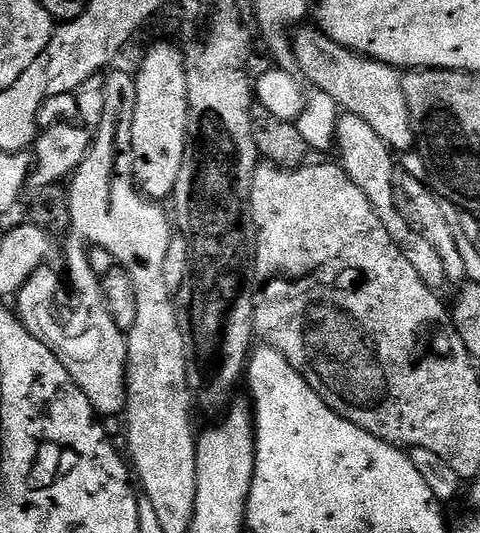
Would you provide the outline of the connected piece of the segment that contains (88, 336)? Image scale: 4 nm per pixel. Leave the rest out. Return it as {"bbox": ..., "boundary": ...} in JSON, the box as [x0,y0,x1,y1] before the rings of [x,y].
{"bbox":[16,71,172,417],"boundary":[[[111,71],[105,77],[106,101],[102,124],[96,130],[92,147],[82,159],[82,164],[74,173],[68,184],[69,193],[69,228],[74,237],[66,244],[66,264],[70,267],[70,284],[74,287],[75,296],[66,292],[62,280],[50,269],[43,266],[28,278],[28,282],[20,289],[16,297],[16,311],[22,325],[31,332],[72,374],[76,386],[88,398],[95,413],[99,417],[121,417],[126,410],[126,342],[127,337],[112,322],[110,311],[106,308],[106,300],[96,287],[96,276],[90,273],[90,260],[82,249],[82,244],[95,244],[103,248],[121,267],[126,269],[132,280],[146,287],[146,280],[152,278],[164,282],[164,258],[168,255],[168,242],[172,235],[172,220],[165,207],[155,201],[146,199],[138,191],[134,182],[134,163],[132,162],[132,118],[136,110],[136,82],[131,73]]]}

